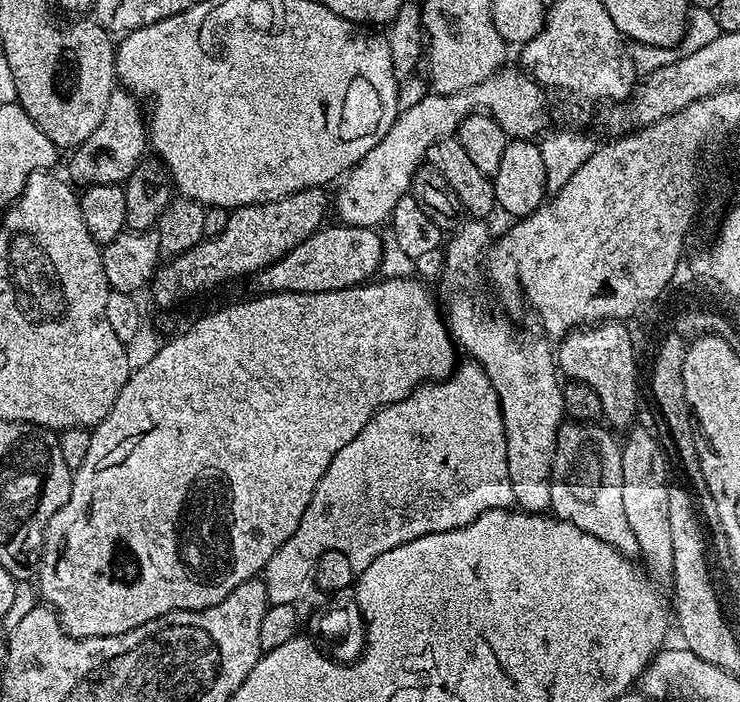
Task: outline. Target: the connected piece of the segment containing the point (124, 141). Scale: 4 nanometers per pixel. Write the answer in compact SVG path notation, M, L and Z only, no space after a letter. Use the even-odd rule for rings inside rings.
M113 91L104 115L104 123L98 126L98 130L94 130L94 134L90 134L90 138L86 138L86 142L76 145L71 153L73 156L68 164L67 175L77 185L123 185L145 159L144 151L149 151L150 148L150 128L146 123L145 109L143 112L136 100L140 101L127 91Z

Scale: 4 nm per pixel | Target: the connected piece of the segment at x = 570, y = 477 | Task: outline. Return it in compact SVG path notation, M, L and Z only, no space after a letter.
M565 422L560 425L550 482L551 515L565 520L594 538L602 538L629 558L639 557L638 538L630 530L622 503L622 447L607 427L596 422Z

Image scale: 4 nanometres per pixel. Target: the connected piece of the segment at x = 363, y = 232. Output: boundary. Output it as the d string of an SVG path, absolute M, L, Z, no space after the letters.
M329 226L320 227L317 232L310 234L294 250L290 250L278 262L266 266L256 273L254 283L261 293L265 292L329 292L330 290L346 290L359 284L369 283L380 272L380 263L384 258L383 235L379 236L377 229L372 226Z

